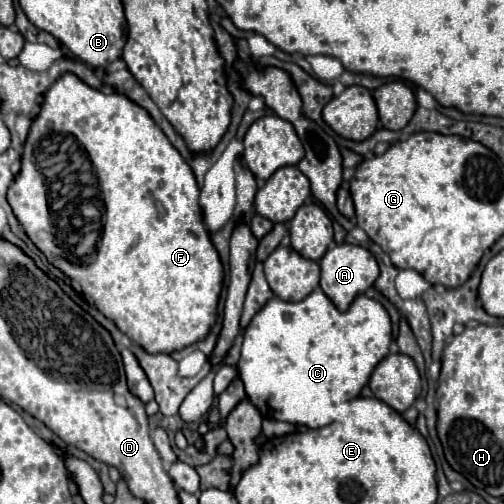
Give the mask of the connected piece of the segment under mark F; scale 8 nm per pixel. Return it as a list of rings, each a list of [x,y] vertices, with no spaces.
[[[64,73],[64,77],[60,77],[60,81],[56,81],[48,89],[48,93],[44,93],[44,101],[40,107],[42,109],[38,117],[32,121],[28,139],[24,143],[22,169],[8,189],[8,203],[14,215],[18,217],[20,225],[24,227],[26,235],[48,257],[48,261],[54,267],[58,267],[64,275],[76,279],[82,285],[82,291],[94,299],[98,311],[104,317],[112,319],[124,335],[140,343],[148,353],[172,353],[196,341],[202,341],[216,321],[218,295],[222,291],[222,263],[204,227],[204,217],[198,205],[200,191],[190,165],[180,157],[180,153],[174,149],[168,137],[164,137],[162,129],[152,121],[152,117],[148,117],[146,109],[140,109],[140,105],[128,101],[128,97],[124,97],[122,93],[104,95],[102,91],[84,85],[84,81],[80,81],[74,73]]]

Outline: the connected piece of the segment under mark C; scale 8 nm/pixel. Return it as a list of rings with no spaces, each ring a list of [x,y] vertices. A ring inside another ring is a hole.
[[[320,289],[312,291],[306,299],[298,303],[288,303],[272,297],[246,327],[238,361],[238,375],[244,383],[250,403],[260,411],[264,419],[320,429],[334,421],[336,405],[360,395],[374,367],[388,355],[390,343],[390,317],[378,301],[368,299],[366,295],[358,295],[346,313],[338,311]]]

